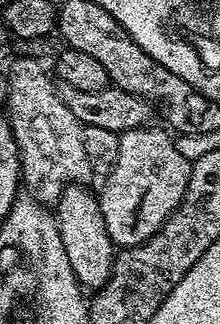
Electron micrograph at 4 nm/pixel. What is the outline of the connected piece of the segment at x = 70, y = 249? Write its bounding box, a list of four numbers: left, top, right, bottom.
[56,184,116,292]

